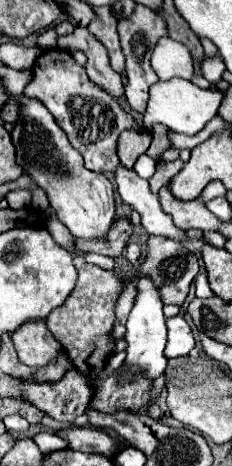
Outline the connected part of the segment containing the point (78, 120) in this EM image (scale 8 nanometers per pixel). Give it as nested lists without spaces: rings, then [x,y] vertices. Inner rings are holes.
[[[60,47],[44,51],[38,57],[32,73],[34,73],[34,77],[26,85],[24,95],[40,99],[48,107],[48,111],[54,115],[56,123],[68,135],[68,141],[72,143],[72,147],[76,147],[76,151],[80,151],[80,155],[84,157],[84,165],[90,171],[96,171],[96,173],[114,173],[116,171],[116,167],[120,165],[116,147],[118,147],[118,137],[122,131],[132,129],[136,133],[148,131],[148,135],[154,135],[152,129],[146,129],[128,111],[124,111],[124,107],[118,103],[118,99],[114,99],[104,89],[100,89],[96,83],[92,83],[86,75],[84,67],[80,67],[74,61],[70,51],[64,51]]]

